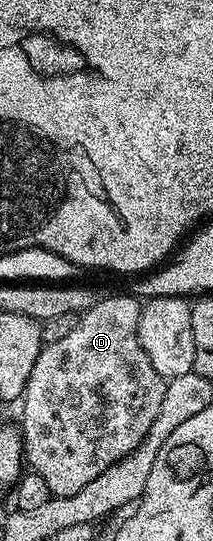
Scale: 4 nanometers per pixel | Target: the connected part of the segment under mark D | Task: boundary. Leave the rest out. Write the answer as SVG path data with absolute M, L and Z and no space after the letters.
M136 295L105 296L94 299L86 312L80 313L75 330L59 342L42 347L31 378L27 378L25 394L20 401L21 442L25 446L24 463L43 482L47 482L50 496L79 494L87 482L99 478L115 462L119 462L151 430L155 414L163 402L166 381L151 366L151 360L137 337L137 323L142 301Z

